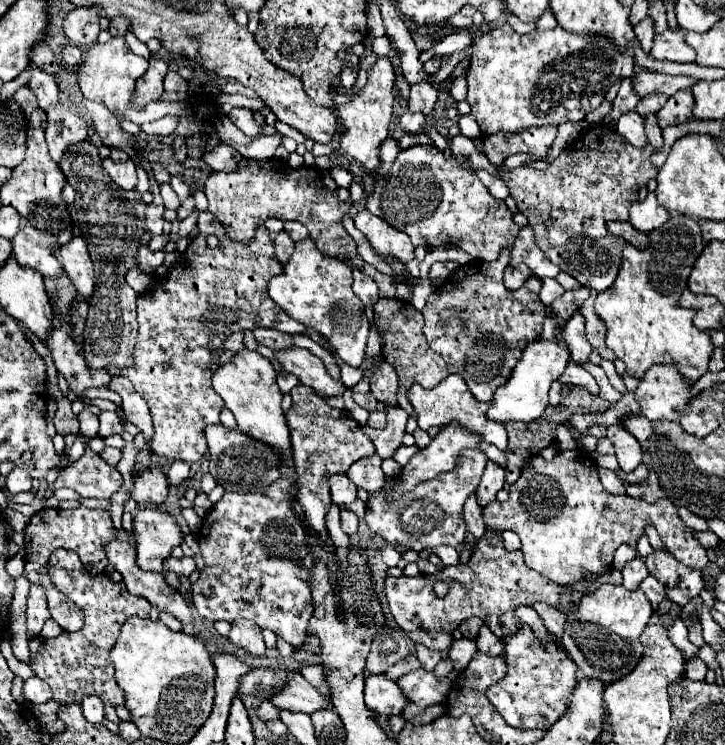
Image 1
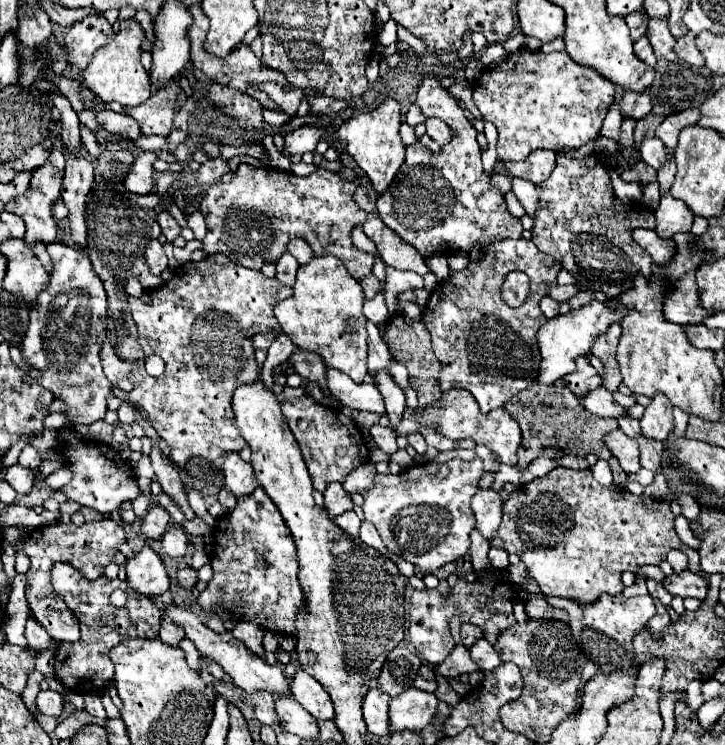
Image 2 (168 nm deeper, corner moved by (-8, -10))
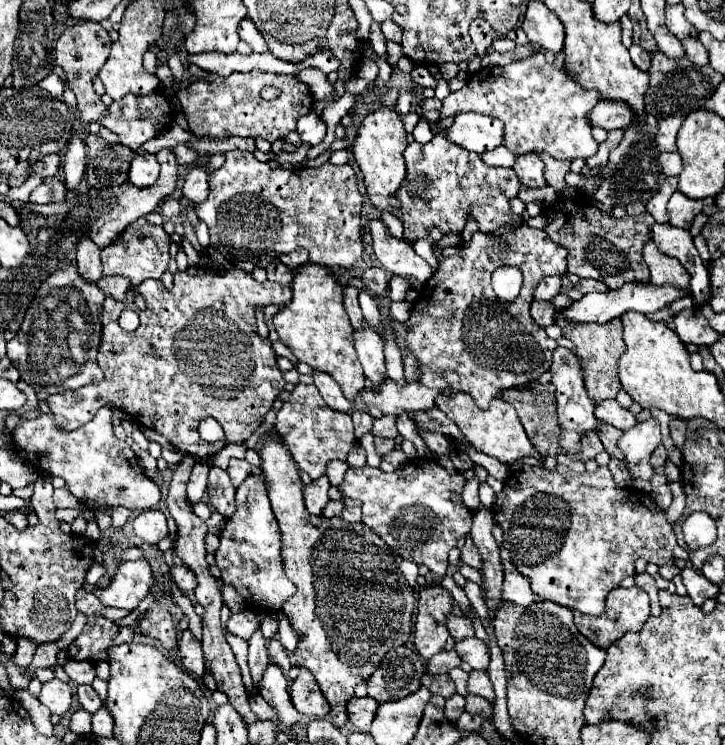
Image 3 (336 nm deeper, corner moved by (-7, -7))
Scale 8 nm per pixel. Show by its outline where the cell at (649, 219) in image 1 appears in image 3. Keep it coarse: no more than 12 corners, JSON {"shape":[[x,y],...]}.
{"shape":[[673,192],[667,206],[669,224],[689,230],[707,200],[687,200]]}

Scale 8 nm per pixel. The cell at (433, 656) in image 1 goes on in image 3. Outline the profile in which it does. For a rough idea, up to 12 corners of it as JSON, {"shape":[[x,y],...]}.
{"shape":[[453,694],[445,702],[445,716],[455,722],[465,710],[465,698]]}

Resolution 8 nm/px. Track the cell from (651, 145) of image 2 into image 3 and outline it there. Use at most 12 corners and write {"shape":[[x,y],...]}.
{"shape":[[659,152],[659,164],[667,176],[681,172],[677,152]]}

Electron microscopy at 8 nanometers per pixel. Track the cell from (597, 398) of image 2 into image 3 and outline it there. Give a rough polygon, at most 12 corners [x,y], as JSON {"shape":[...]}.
{"shape":[[617,400],[597,404],[599,422],[619,430],[637,424],[635,416]]}

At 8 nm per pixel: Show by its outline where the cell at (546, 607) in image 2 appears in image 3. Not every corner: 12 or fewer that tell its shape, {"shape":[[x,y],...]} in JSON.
{"shape":[[511,560],[503,562],[503,598],[527,608],[539,598]]}

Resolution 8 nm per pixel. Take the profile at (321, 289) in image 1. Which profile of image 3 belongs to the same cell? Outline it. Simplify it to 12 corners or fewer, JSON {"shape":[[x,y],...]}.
{"shape":[[295,270],[273,316],[281,342],[331,374],[345,398],[365,388],[343,284]]}

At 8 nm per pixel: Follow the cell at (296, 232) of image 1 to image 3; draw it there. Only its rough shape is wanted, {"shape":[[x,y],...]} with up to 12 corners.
{"shape":[[297,248],[291,254],[283,254],[291,270],[297,270],[305,262],[309,262],[309,252],[305,248]]}

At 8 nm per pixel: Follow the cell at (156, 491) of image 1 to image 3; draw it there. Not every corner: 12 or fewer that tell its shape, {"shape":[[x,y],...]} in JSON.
{"shape":[[143,510],[133,520],[133,532],[147,544],[167,536],[165,514]]}

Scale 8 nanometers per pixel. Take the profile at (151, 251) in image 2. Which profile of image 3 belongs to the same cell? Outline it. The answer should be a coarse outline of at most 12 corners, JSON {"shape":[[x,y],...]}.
{"shape":[[145,218],[101,250],[103,274],[159,280],[169,234]]}

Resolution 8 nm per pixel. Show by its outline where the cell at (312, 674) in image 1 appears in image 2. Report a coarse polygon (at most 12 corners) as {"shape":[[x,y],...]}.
{"shape":[[306,671],[292,697],[318,721],[334,719],[330,695]]}

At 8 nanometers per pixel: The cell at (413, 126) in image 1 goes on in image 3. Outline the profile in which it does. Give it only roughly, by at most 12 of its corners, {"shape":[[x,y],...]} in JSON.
{"shape":[[459,114],[449,142],[485,152],[501,146],[503,124],[485,114]]}

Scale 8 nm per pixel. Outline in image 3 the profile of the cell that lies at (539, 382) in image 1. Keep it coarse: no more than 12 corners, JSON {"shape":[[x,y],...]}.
{"shape":[[625,284],[587,294],[563,310],[569,324],[607,324],[633,310],[657,312],[677,288]]}

